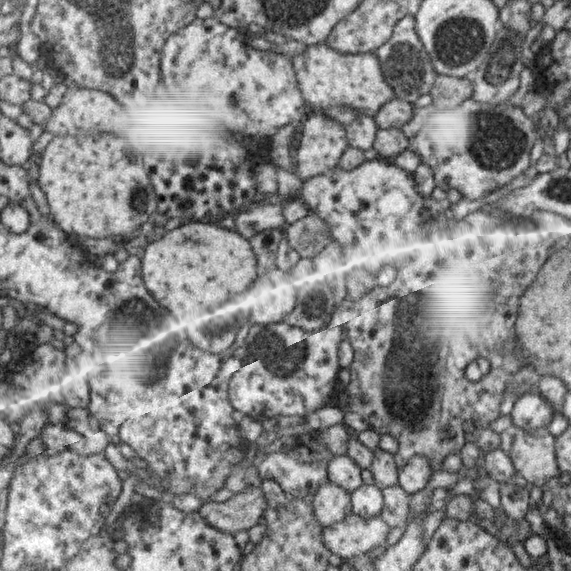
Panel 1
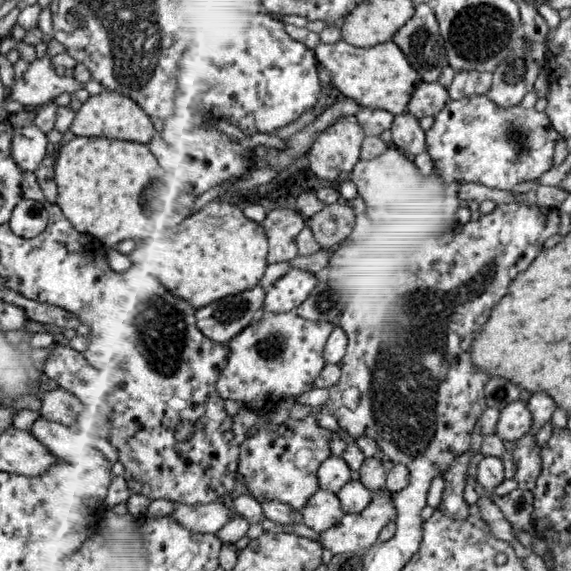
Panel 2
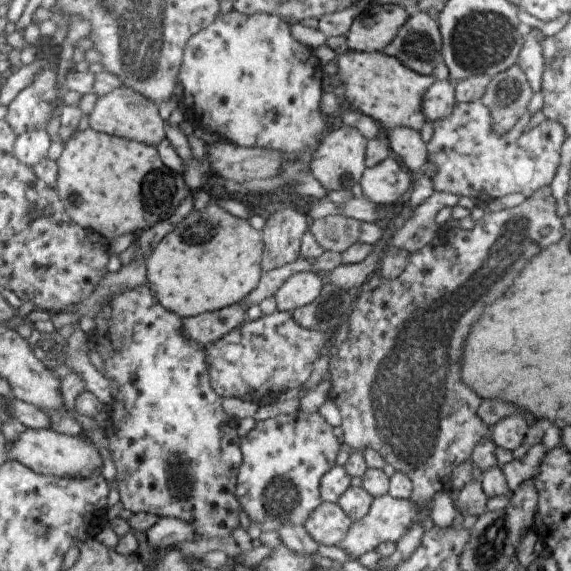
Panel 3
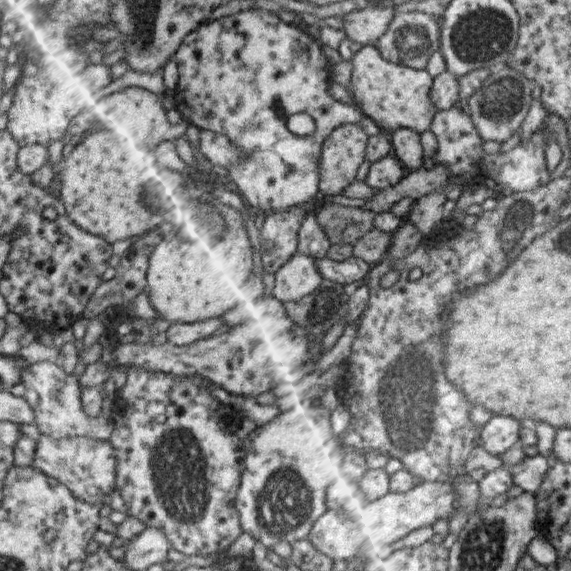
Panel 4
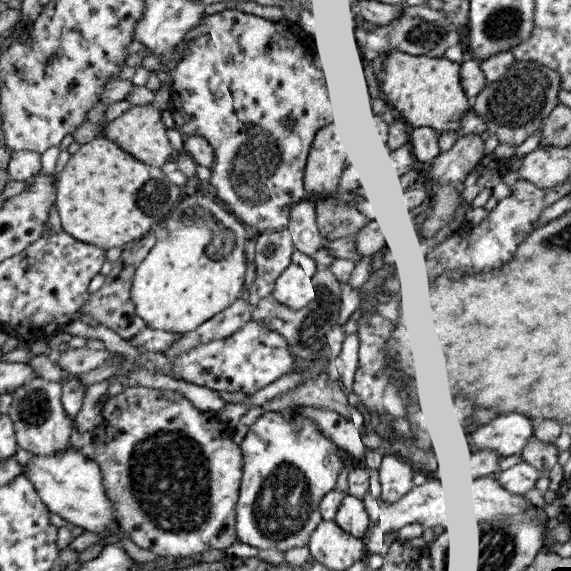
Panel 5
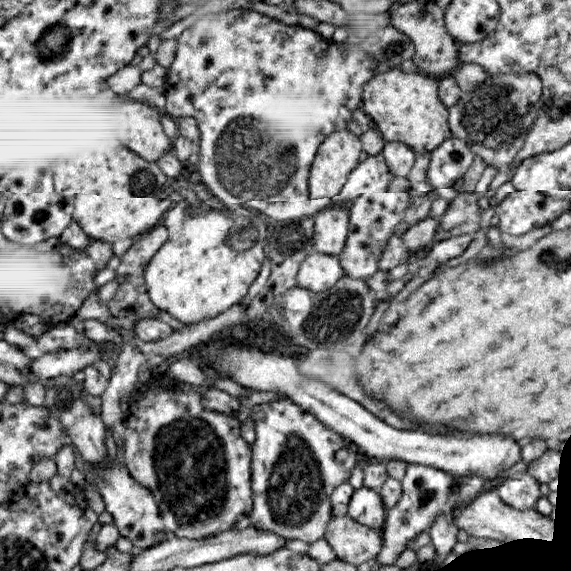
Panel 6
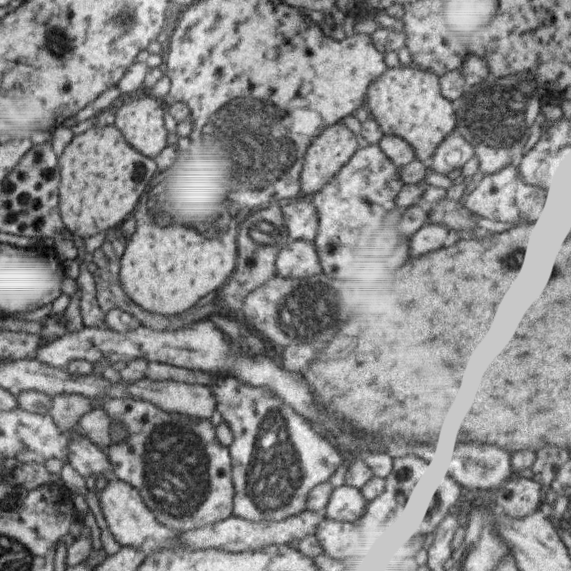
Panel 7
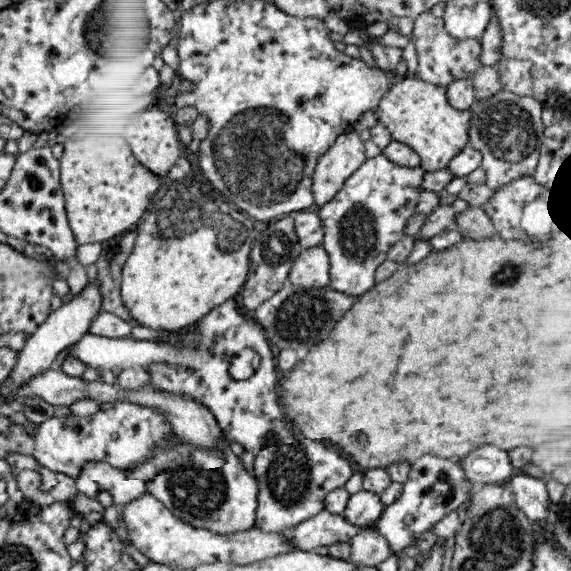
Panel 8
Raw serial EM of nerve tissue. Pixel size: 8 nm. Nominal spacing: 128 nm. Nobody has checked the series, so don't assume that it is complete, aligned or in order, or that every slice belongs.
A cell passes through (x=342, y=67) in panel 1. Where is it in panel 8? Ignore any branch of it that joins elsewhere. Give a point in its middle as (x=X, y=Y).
(x=416, y=114)

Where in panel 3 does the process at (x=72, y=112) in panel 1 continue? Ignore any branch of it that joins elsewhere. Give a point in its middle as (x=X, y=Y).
(x=122, y=113)

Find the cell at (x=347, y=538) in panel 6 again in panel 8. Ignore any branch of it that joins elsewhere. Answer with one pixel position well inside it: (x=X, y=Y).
(x=367, y=549)

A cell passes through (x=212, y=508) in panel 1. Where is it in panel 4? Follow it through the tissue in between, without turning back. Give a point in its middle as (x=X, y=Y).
(x=151, y=547)

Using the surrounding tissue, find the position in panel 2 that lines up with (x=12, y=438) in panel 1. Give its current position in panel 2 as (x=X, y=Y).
(x=16, y=442)

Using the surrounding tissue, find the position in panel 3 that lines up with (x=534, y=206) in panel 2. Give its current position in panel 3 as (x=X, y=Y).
(x=532, y=212)

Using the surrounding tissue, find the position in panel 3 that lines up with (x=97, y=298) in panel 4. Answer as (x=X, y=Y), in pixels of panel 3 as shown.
(x=94, y=293)

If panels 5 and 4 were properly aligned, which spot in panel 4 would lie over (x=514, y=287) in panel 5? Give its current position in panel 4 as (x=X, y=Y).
(x=500, y=294)

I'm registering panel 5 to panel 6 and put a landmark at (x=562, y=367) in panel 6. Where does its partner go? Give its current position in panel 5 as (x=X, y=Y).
(x=570, y=353)

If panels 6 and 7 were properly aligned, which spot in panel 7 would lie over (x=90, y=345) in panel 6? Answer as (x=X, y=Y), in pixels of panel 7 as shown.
(x=71, y=340)

